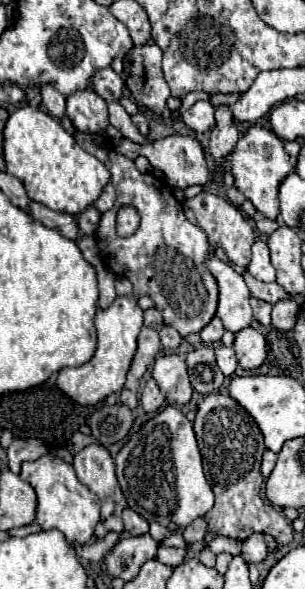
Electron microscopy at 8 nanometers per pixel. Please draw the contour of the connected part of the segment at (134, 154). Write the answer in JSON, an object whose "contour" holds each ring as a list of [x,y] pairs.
{"contour":[[[174,134],[163,139],[155,140],[155,142],[147,144],[147,146],[139,146],[139,144],[123,138],[121,142],[117,142],[115,148],[129,158],[137,158],[141,155],[145,156],[153,168],[157,168],[157,170],[161,170],[164,173],[169,186],[183,188],[185,190],[185,188],[193,186],[193,184],[205,184],[207,182],[205,154],[203,154],[203,148],[199,146],[199,142],[193,136]]]}

